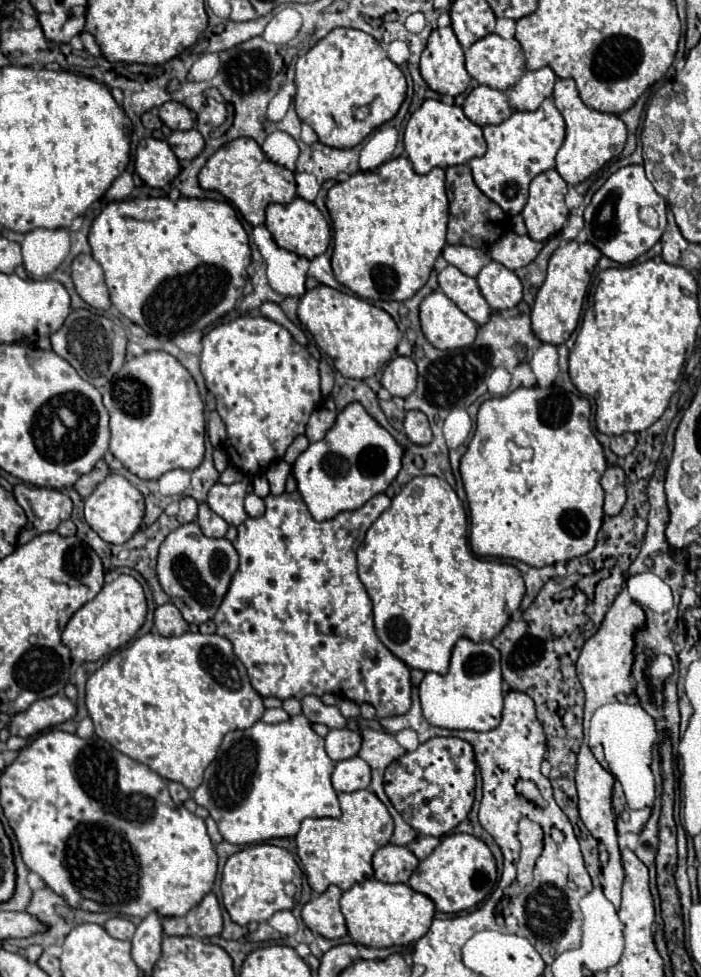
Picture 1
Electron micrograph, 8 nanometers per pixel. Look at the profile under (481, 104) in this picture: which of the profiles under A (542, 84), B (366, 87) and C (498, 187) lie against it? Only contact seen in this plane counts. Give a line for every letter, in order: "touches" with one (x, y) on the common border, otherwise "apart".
A: touches (508, 101)
B: apart
C: touches (500, 122)

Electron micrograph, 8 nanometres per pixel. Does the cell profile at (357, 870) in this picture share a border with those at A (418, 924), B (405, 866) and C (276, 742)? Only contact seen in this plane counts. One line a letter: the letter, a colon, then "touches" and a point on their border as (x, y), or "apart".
A: touches (357, 883)
B: touches (372, 856)
C: touches (321, 817)

